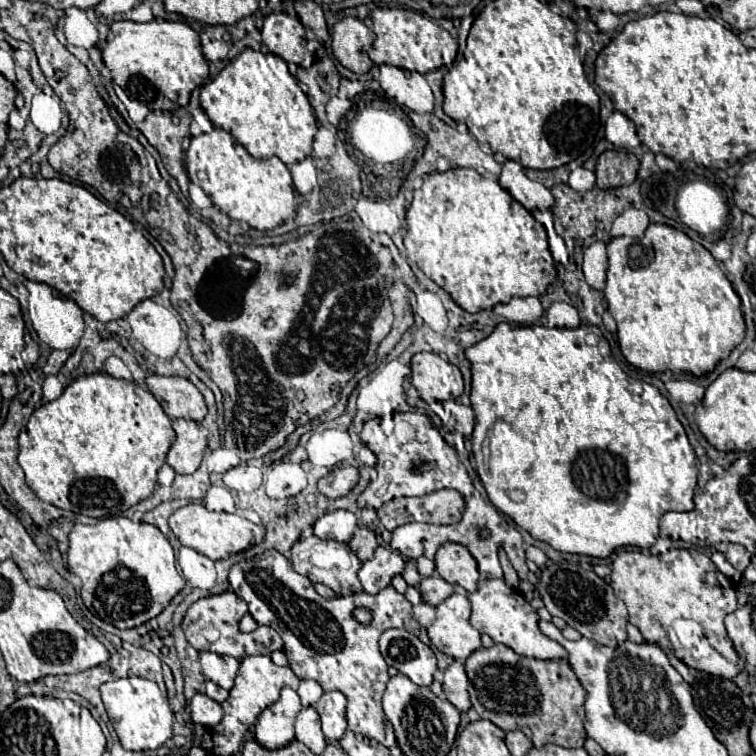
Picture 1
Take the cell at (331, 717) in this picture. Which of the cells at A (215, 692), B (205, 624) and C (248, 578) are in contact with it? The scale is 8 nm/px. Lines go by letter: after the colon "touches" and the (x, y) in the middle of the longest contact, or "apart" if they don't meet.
A: apart
B: apart
C: touches (346, 703)

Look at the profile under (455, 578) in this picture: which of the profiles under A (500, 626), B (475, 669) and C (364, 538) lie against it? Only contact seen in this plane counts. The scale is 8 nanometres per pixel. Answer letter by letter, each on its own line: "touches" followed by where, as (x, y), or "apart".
A: touches (475, 589)
B: apart
C: apart

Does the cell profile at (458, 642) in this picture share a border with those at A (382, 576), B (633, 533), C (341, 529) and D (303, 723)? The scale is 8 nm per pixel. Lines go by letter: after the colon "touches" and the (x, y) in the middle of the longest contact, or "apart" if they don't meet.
A: apart
B: apart
C: apart
D: apart

